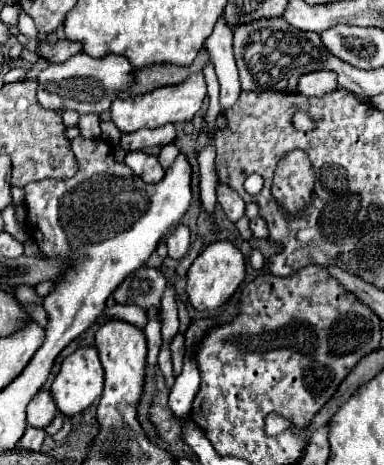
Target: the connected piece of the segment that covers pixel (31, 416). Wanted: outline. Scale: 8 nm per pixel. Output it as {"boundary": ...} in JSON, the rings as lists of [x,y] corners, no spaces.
{"boundary":[[[40,390],[28,404],[28,424],[34,428],[46,428],[56,416],[58,408],[48,390]]]}

